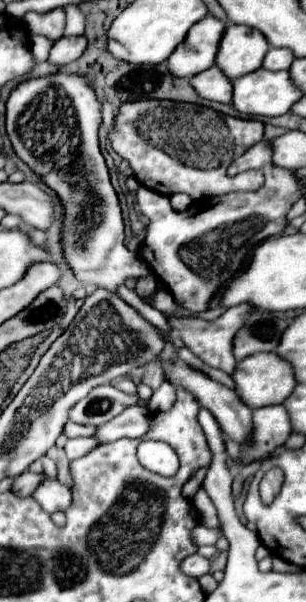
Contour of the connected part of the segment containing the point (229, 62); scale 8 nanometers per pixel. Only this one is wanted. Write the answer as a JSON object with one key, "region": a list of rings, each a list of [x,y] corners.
{"region":[[[230,25],[220,41],[220,53],[216,55],[216,65],[228,73],[228,77],[238,79],[262,67],[268,53],[266,37],[252,27]]]}

